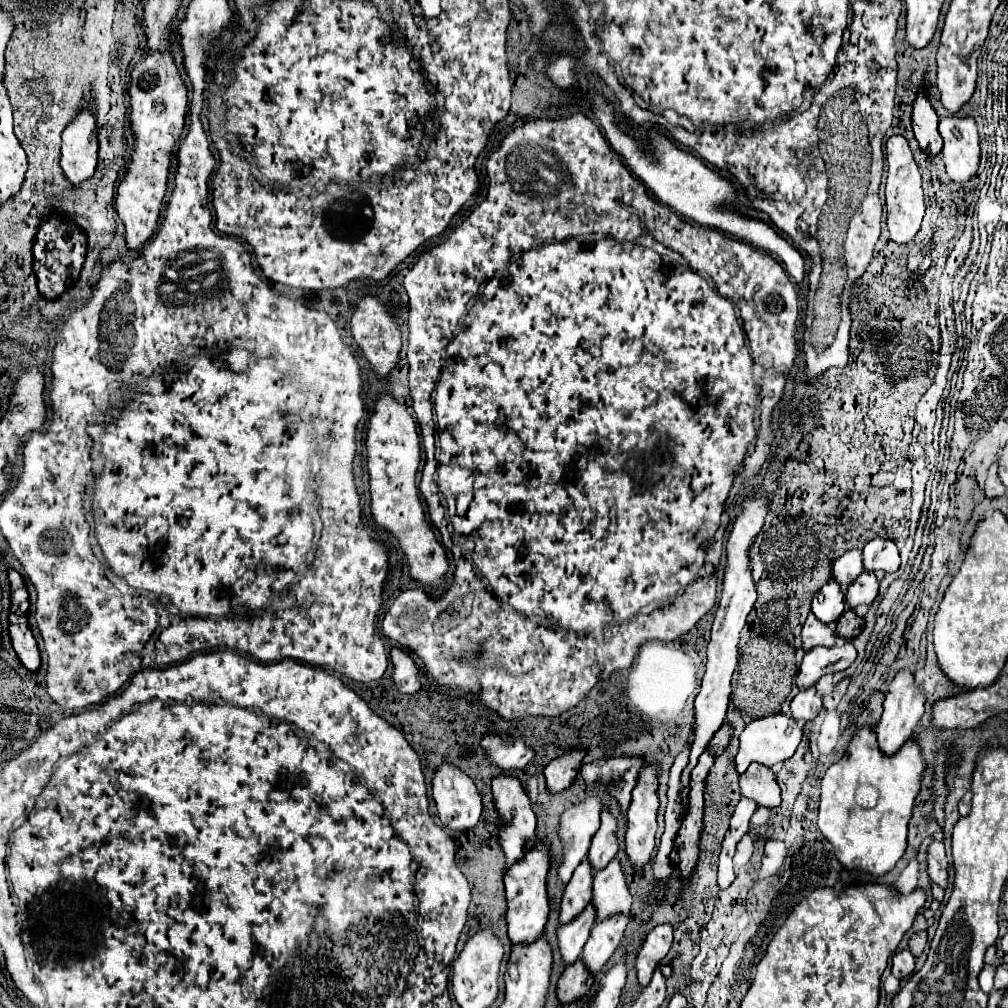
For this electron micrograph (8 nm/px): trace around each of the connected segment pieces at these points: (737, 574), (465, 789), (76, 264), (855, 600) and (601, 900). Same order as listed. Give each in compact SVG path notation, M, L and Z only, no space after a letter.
M769 495L762 497L749 497L741 504L741 515L735 519L729 541L727 541L727 571L725 571L725 579L723 579L723 591L721 591L721 599L719 599L719 607L715 613L715 621L713 621L713 629L711 629L711 641L707 645L707 673L703 677L703 687L695 699L695 725L693 725L693 743L691 743L691 751L689 751L689 763L685 767L685 771L681 773L681 801L687 805L687 791L689 791L689 775L693 771L693 767L697 765L699 755L705 751L705 747L709 745L709 741L713 739L713 735L717 733L717 729L723 725L725 715L727 715L727 707L729 707L729 699L731 699L731 691L733 691L733 673L739 665L739 637L741 637L741 629L747 623L747 615L753 609L753 603L757 599L755 593L755 585L751 579L751 569L749 569L749 547L753 545L755 535L761 531L763 527L763 519L767 515L767 503L769 503Z
M445 763L433 777L433 799L441 823L451 831L469 831L481 817L481 795L457 767Z
M53 215L41 223L41 229L33 245L33 255L35 255L33 271L39 281L39 293L45 299L55 301L65 293L69 279L79 279L85 257L87 257L87 239L81 231L77 231L77 227L71 221L57 219Z
M863 571L851 585L845 595L849 609L857 609L859 605L871 605L879 593L879 583L873 573Z
M611 861L593 877L591 903L597 911L595 923L609 919L609 915L629 915L631 895L625 885L625 875L617 861Z

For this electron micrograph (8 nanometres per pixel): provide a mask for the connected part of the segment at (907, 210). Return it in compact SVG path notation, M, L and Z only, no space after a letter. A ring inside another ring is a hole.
M891 135L885 143L885 157L887 157L887 187L885 187L885 209L887 209L887 227L891 233L891 239L895 243L909 243L919 227L925 213L923 205L923 189L921 189L921 175L919 167L913 161L913 153L909 149L909 143L903 135Z

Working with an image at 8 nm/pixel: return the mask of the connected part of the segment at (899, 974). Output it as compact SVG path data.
M909 949L901 951L901 953L895 953L893 957L893 969L891 973L897 977L897 979L907 979L915 969L915 957Z

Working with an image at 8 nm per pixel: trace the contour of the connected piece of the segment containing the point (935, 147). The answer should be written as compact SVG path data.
M923 85L913 103L913 133L921 149L931 155L937 155L943 147L941 135L937 131L937 123L939 123L939 117L927 97L927 85Z

